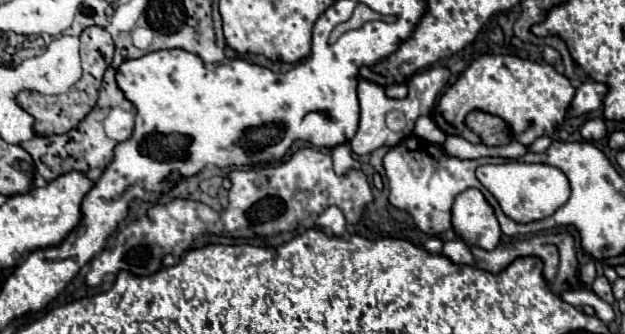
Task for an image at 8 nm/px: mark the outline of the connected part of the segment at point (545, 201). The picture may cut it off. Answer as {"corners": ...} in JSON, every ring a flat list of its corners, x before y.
{"corners":[[500,163,500,165,480,165,476,169,476,177,482,181,482,185,498,199,502,211,518,221,518,223,530,223,536,219,550,217,558,207,562,207,570,197,570,181,552,165,542,163]]}

